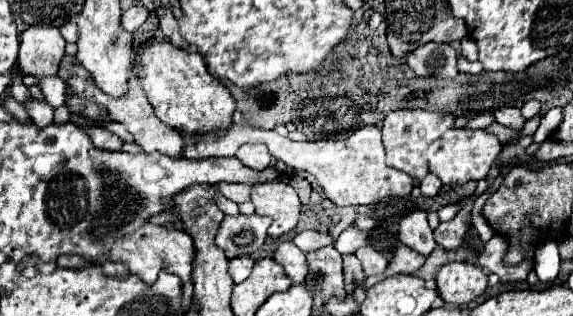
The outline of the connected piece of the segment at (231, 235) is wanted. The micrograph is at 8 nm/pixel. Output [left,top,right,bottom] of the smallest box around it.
[216,215,270,259]

